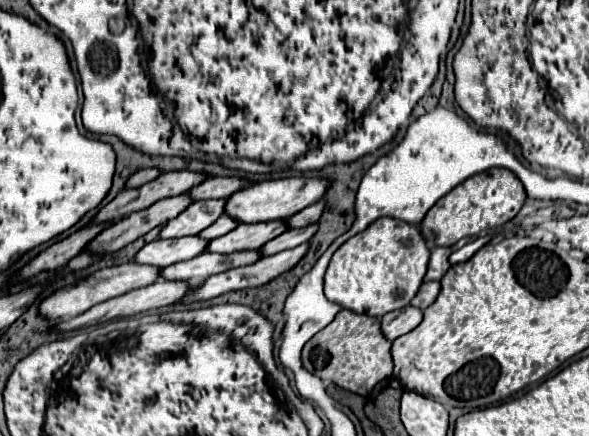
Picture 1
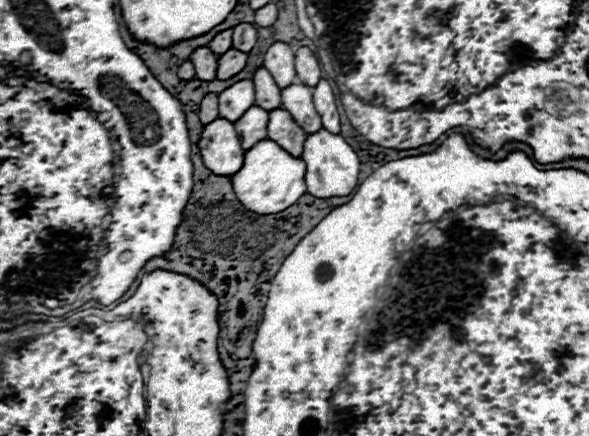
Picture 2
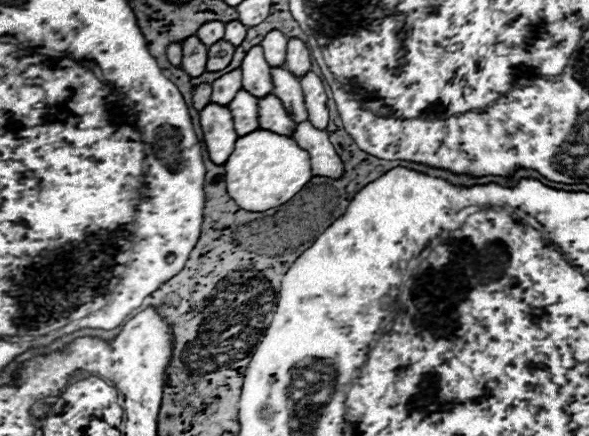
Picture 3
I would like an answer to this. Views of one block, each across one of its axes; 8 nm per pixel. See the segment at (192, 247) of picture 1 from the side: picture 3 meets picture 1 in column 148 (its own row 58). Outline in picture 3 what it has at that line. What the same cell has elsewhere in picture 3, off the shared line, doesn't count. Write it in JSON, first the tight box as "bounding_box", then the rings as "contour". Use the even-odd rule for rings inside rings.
{"bounding_box":[242,46,272,98],"contour":[[[252,46],[242,58],[242,88],[256,98],[262,98],[272,92],[270,82],[270,64],[264,58],[260,46]]]}

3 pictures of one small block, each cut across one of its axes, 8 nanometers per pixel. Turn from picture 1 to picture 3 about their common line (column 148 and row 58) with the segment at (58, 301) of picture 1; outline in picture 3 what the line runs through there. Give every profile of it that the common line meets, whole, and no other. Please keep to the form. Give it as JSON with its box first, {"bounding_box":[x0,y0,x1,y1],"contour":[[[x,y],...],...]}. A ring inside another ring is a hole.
{"bounding_box":[260,30,288,66],"contour":[[[270,30],[264,40],[260,42],[262,50],[264,50],[264,58],[270,66],[282,66],[284,58],[286,58],[286,42],[288,36],[282,34],[280,30]]]}

